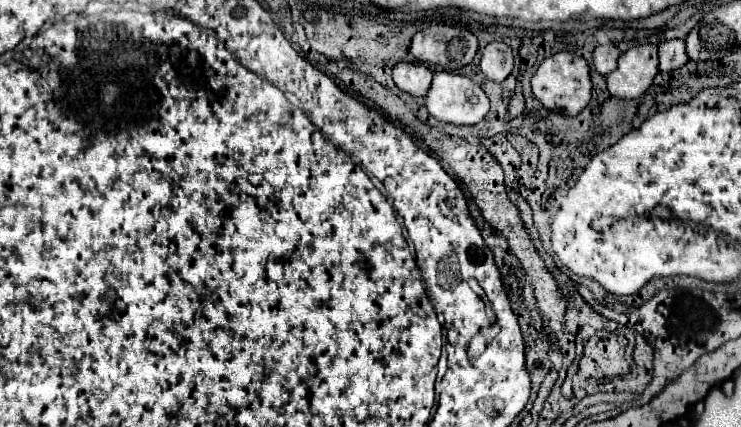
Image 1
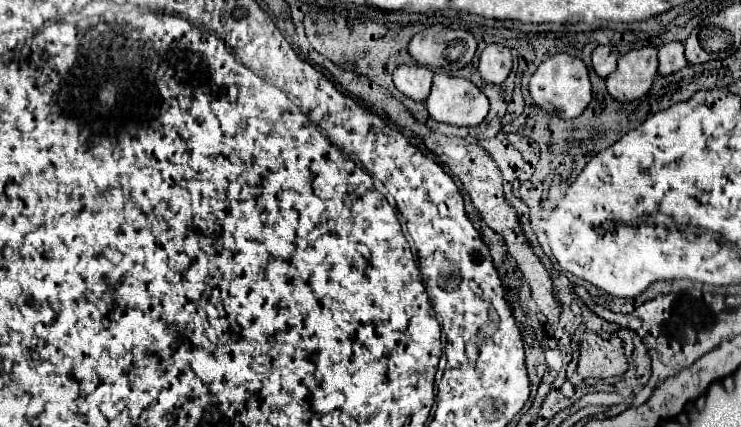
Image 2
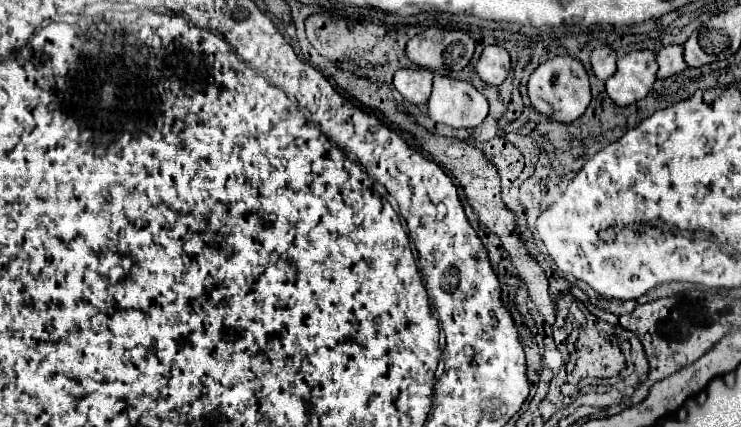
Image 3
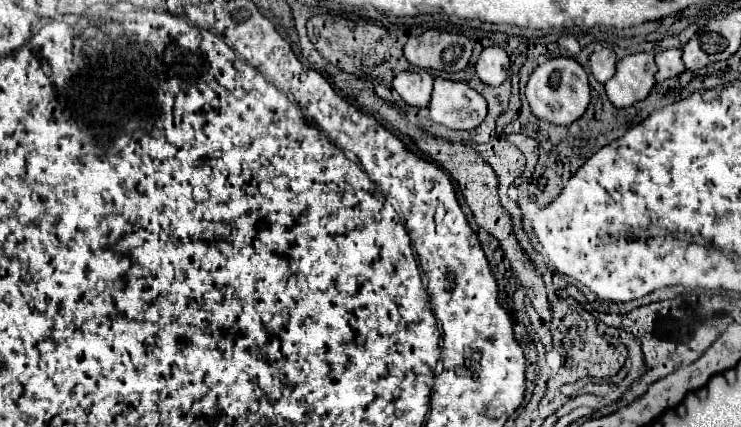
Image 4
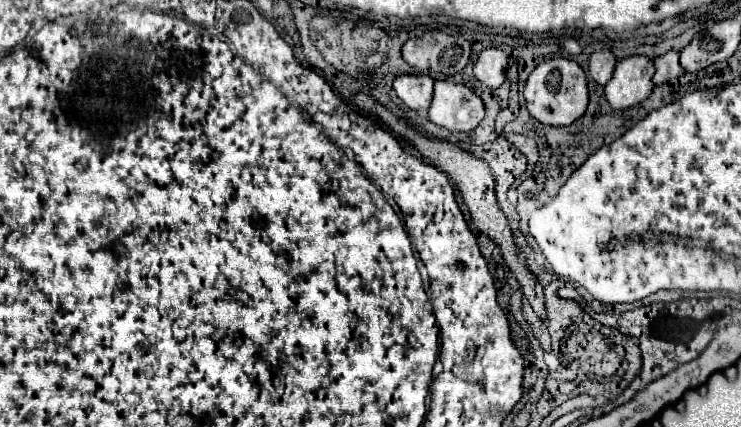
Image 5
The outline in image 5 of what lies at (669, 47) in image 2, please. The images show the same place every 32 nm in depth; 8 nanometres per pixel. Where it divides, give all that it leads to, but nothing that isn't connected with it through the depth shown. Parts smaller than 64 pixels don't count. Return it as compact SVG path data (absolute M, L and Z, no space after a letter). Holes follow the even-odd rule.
M670 50L664 56L658 56L656 60L656 74L654 74L654 84L662 84L666 80L672 80L674 76L680 76L684 68L680 66L680 54Z

